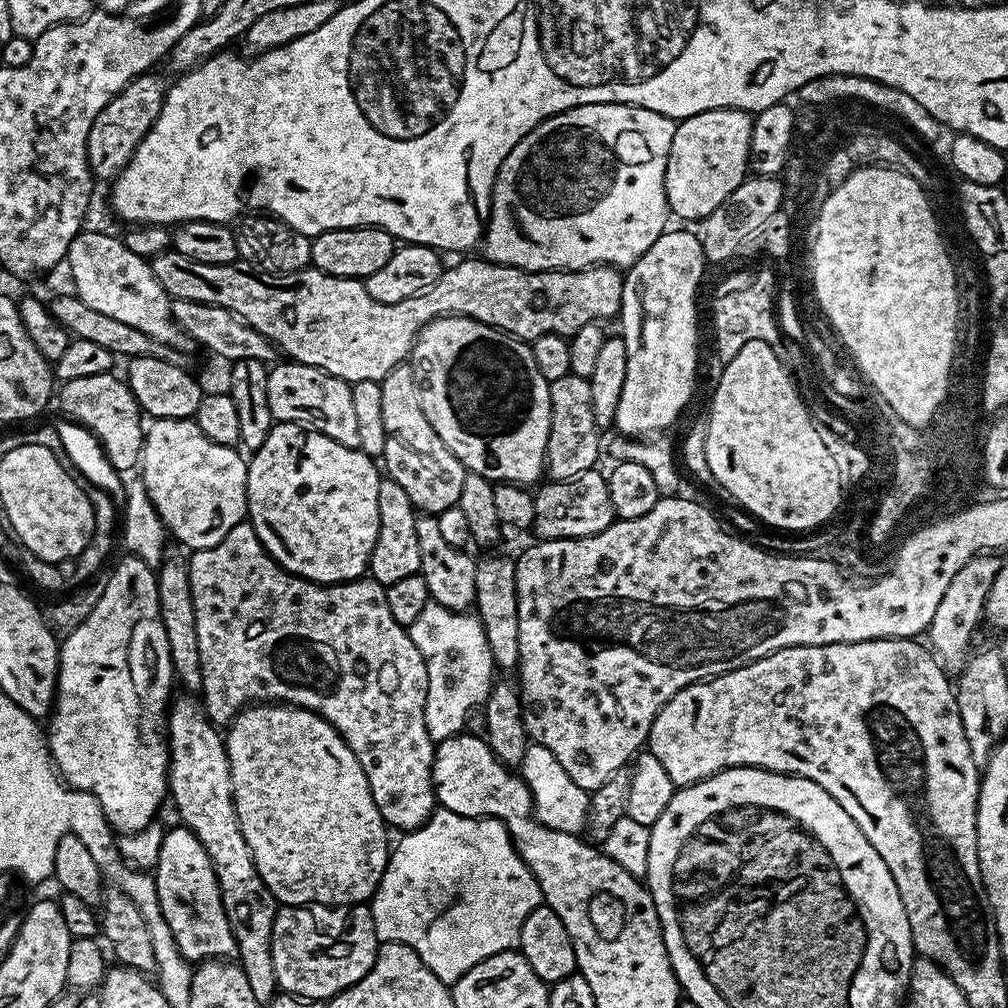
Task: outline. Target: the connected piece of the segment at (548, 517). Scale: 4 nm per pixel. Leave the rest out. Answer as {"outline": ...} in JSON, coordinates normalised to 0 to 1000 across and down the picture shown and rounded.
{"outline":[[[594,463],[586,464],[564,476],[537,479],[531,485],[528,524],[536,536],[568,536],[588,532],[601,526],[601,522],[612,515],[609,502],[605,498],[602,471],[595,467]]]}

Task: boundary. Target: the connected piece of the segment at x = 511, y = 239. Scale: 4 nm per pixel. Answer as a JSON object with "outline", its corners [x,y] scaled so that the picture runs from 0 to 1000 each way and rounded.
{"outline":[[[575,103],[539,119],[533,127],[526,129],[506,153],[502,153],[502,161],[492,174],[492,184],[488,186],[488,211],[482,215],[482,225],[478,235],[479,257],[487,258],[489,262],[501,262],[507,266],[517,266],[523,270],[555,270],[563,268],[573,270],[576,266],[589,266],[592,262],[606,262],[608,266],[622,268],[626,266],[649,240],[664,225],[665,211],[663,197],[659,188],[661,177],[661,157],[665,153],[665,141],[669,141],[669,129],[672,120],[663,115],[653,113],[649,109],[634,107],[628,103]]]}

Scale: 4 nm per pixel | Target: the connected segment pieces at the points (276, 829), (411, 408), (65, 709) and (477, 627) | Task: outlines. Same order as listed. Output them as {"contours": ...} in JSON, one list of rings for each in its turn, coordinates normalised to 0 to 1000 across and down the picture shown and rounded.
{"contours":[[[[267,696],[265,698],[251,698],[243,702],[241,706],[235,708],[225,726],[224,741],[226,743],[228,772],[230,773],[230,795],[234,801],[234,811],[238,816],[240,827],[244,831],[244,839],[248,839],[252,859],[256,863],[260,875],[264,875],[264,879],[272,892],[282,899],[311,899],[310,897],[352,899],[368,894],[385,858],[387,848],[386,822],[371,796],[371,788],[367,788],[367,780],[363,776],[363,768],[359,764],[355,752],[351,752],[347,740],[343,740],[336,724],[327,716],[323,716],[313,706],[309,706],[303,702],[293,702],[290,698]]],[[[402,359],[387,367],[377,378],[379,387],[379,419],[386,438],[383,445],[385,456],[384,475],[395,478],[403,486],[409,503],[421,510],[436,510],[438,506],[453,503],[462,465],[460,459],[435,435],[431,423],[421,410],[417,397],[419,388],[408,360]]],[[[127,550],[124,553],[124,556],[116,558],[115,564],[110,564],[107,567],[105,585],[101,589],[101,593],[97,593],[97,601],[93,601],[89,613],[85,613],[85,617],[81,617],[81,621],[77,621],[77,625],[73,625],[73,629],[63,632],[60,639],[60,664],[56,670],[56,692],[50,713],[47,715],[47,717],[49,716],[48,722],[46,718],[48,744],[52,747],[52,756],[64,779],[93,788],[93,792],[97,792],[97,796],[105,808],[108,819],[119,827],[136,825],[147,820],[156,813],[155,805],[158,804],[159,797],[165,794],[168,789],[167,739],[163,729],[165,726],[165,707],[168,705],[169,695],[173,690],[171,688],[171,679],[173,683],[171,654],[169,653],[169,641],[165,637],[165,625],[161,621],[161,613],[159,612],[155,567],[152,561],[141,558],[135,552]]],[[[426,598],[410,619],[404,620],[405,631],[415,641],[415,649],[423,657],[425,684],[423,685],[423,724],[431,736],[447,730],[457,729],[461,725],[460,717],[468,705],[475,703],[483,694],[490,678],[490,660],[486,649],[486,637],[482,637],[482,625],[475,611],[467,606],[451,607],[438,599]]]]}

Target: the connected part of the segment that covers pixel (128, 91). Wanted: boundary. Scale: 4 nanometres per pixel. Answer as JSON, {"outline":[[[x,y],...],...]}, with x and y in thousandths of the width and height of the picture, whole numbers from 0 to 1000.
{"outline":[[[155,73],[134,75],[128,83],[113,96],[108,103],[93,117],[93,125],[89,125],[87,138],[87,168],[96,180],[110,181],[118,175],[122,167],[129,161],[135,147],[143,140],[157,113],[163,104],[165,83]]]}

